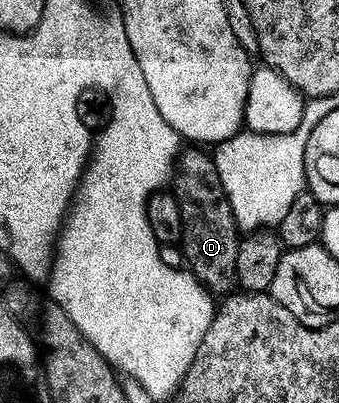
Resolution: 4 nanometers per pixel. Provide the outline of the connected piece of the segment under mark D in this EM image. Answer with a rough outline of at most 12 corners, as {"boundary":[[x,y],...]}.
{"boundary":[[203,147],[175,158],[185,265],[215,295],[237,285],[241,230]]}

